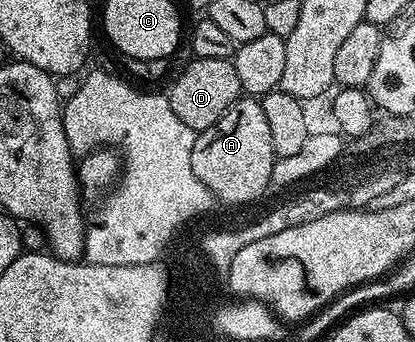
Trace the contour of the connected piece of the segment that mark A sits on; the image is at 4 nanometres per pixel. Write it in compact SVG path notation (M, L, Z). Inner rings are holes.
M240 97L209 129L194 136L195 144L190 144L191 168L193 173L211 190L212 196L223 203L251 203L263 195L266 187L272 186L271 174L277 158L273 149L272 134L269 133L268 118L260 100L255 97Z

